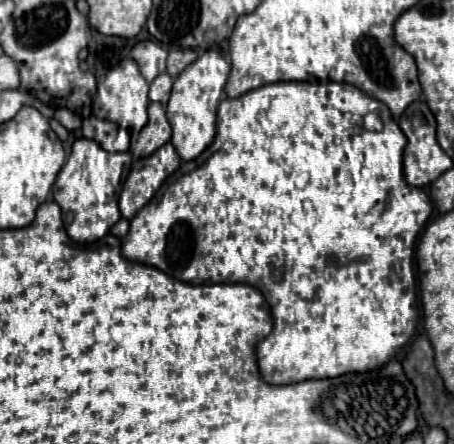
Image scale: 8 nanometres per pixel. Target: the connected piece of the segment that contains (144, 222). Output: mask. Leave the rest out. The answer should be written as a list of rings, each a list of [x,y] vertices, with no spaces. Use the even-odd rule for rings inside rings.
[[[289,81],[289,83],[271,83],[271,85],[263,85],[259,89],[253,89],[241,97],[235,97],[235,99],[223,99],[219,103],[219,109],[217,109],[217,135],[213,139],[213,143],[195,159],[191,161],[183,161],[179,165],[179,169],[165,179],[165,183],[159,187],[159,191],[153,195],[153,199],[135,215],[135,219],[131,221],[131,227],[129,227],[129,233],[127,237],[123,239],[123,255],[131,261],[137,261],[137,263],[143,263],[143,265],[151,265],[151,267],[157,267],[161,269],[163,273],[167,273],[169,277],[173,279],[179,279],[179,281],[185,281],[185,283],[193,283],[193,285],[199,285],[199,283],[249,283],[253,287],[257,287],[267,303],[271,305],[271,313],[273,313],[273,331],[269,337],[265,337],[259,345],[257,345],[257,363],[259,363],[259,369],[261,369],[261,375],[267,383],[273,383],[273,385],[289,385],[289,383],[299,383],[299,381],[307,381],[307,379],[327,379],[327,377],[339,377],[343,373],[363,373],[363,371],[371,371],[371,369],[377,369],[381,367],[383,363],[389,361],[389,357],[397,355],[407,343],[409,339],[413,337],[413,331],[417,327],[417,293],[415,293],[415,275],[413,275],[413,249],[415,249],[415,241],[417,241],[417,235],[419,231],[423,229],[423,225],[427,223],[429,215],[431,215],[431,201],[427,197],[427,193],[419,187],[411,187],[407,185],[405,177],[403,177],[403,149],[407,145],[407,137],[403,135],[403,131],[399,129],[397,121],[393,119],[391,111],[379,103],[377,99],[373,97],[367,97],[363,91],[359,91],[357,87],[349,85],[349,83],[297,83],[297,81]],[[371,111],[379,111],[381,113],[381,121],[383,121],[383,131],[367,131],[363,127],[363,115],[371,113]]]

